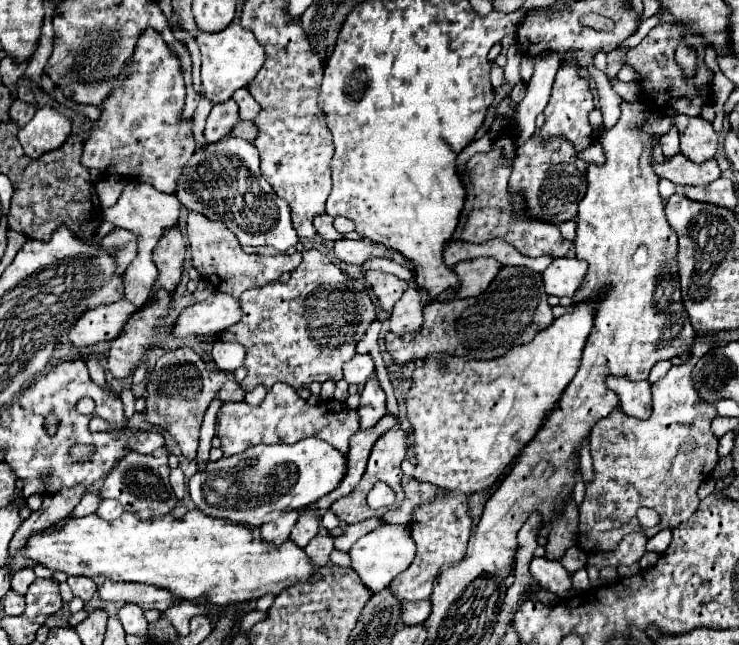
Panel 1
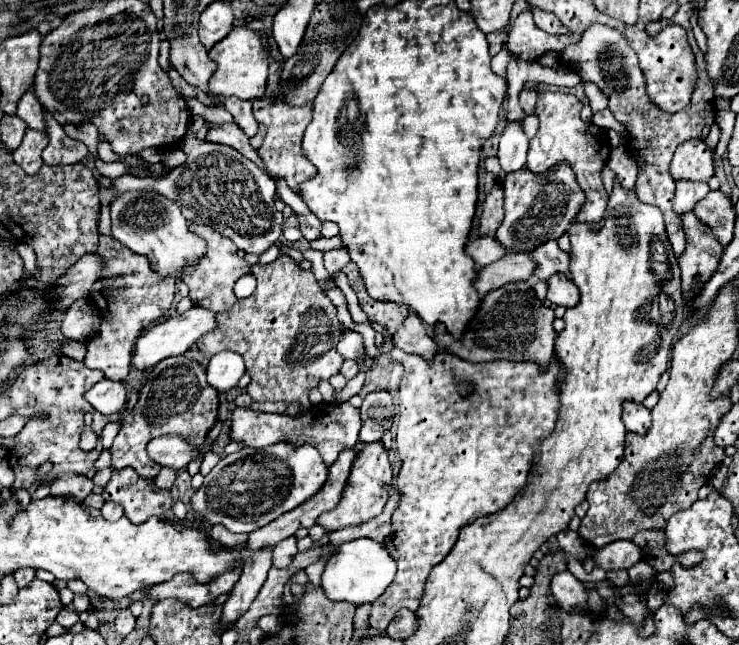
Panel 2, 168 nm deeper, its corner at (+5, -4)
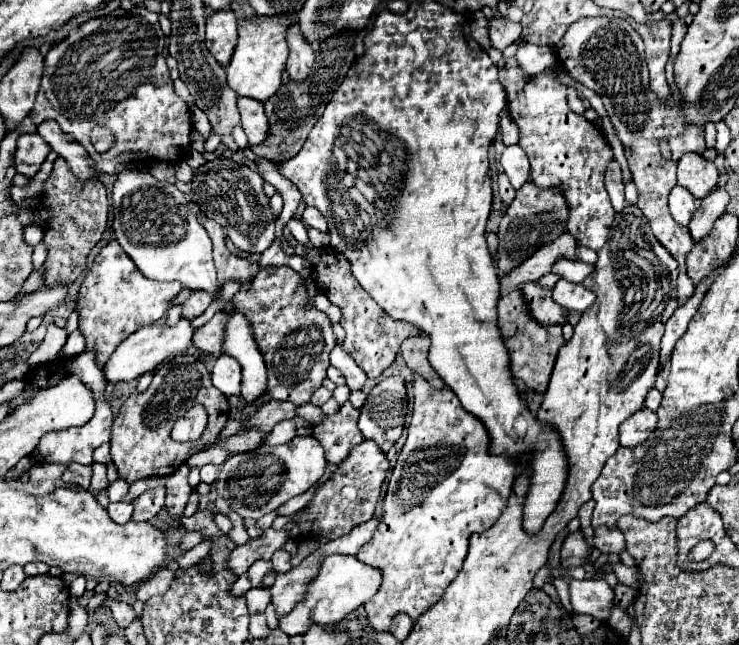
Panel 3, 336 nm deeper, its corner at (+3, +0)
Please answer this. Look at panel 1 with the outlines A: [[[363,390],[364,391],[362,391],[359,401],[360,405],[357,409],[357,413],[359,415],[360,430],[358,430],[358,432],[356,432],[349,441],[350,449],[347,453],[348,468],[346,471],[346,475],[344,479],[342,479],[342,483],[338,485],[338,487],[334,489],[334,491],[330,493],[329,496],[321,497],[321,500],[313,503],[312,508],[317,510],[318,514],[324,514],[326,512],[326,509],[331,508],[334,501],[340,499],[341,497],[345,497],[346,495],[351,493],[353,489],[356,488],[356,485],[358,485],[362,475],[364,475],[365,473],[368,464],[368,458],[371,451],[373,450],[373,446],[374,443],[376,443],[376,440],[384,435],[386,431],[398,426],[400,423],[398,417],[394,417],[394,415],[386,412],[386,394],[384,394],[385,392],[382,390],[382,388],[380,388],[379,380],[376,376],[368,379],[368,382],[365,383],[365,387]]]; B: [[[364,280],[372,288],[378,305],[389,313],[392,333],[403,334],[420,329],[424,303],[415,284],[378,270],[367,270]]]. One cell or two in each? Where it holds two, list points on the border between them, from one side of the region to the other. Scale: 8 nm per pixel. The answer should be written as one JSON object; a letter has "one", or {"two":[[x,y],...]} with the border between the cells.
{"A":{"two":[[386,412],[372,426],[360,430]]},"B":{"two":[[411,284],[394,302],[389,313]]}}

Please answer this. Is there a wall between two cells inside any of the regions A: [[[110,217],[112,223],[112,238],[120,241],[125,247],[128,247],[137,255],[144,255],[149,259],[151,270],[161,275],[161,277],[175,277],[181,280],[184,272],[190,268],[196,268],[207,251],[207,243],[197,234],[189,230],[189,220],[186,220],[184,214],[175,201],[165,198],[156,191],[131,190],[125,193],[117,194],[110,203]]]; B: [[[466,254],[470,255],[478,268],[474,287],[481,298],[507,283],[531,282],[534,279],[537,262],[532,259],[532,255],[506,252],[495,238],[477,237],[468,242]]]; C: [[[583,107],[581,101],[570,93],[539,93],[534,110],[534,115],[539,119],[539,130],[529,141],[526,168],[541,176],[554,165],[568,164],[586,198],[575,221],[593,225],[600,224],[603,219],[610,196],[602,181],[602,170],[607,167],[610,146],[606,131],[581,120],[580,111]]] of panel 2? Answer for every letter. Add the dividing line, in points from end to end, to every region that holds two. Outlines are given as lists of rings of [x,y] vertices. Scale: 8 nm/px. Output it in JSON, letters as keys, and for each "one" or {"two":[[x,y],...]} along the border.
{"A":"one","B":{"two":[[506,253],[500,259],[478,270]]},"C":"one"}

